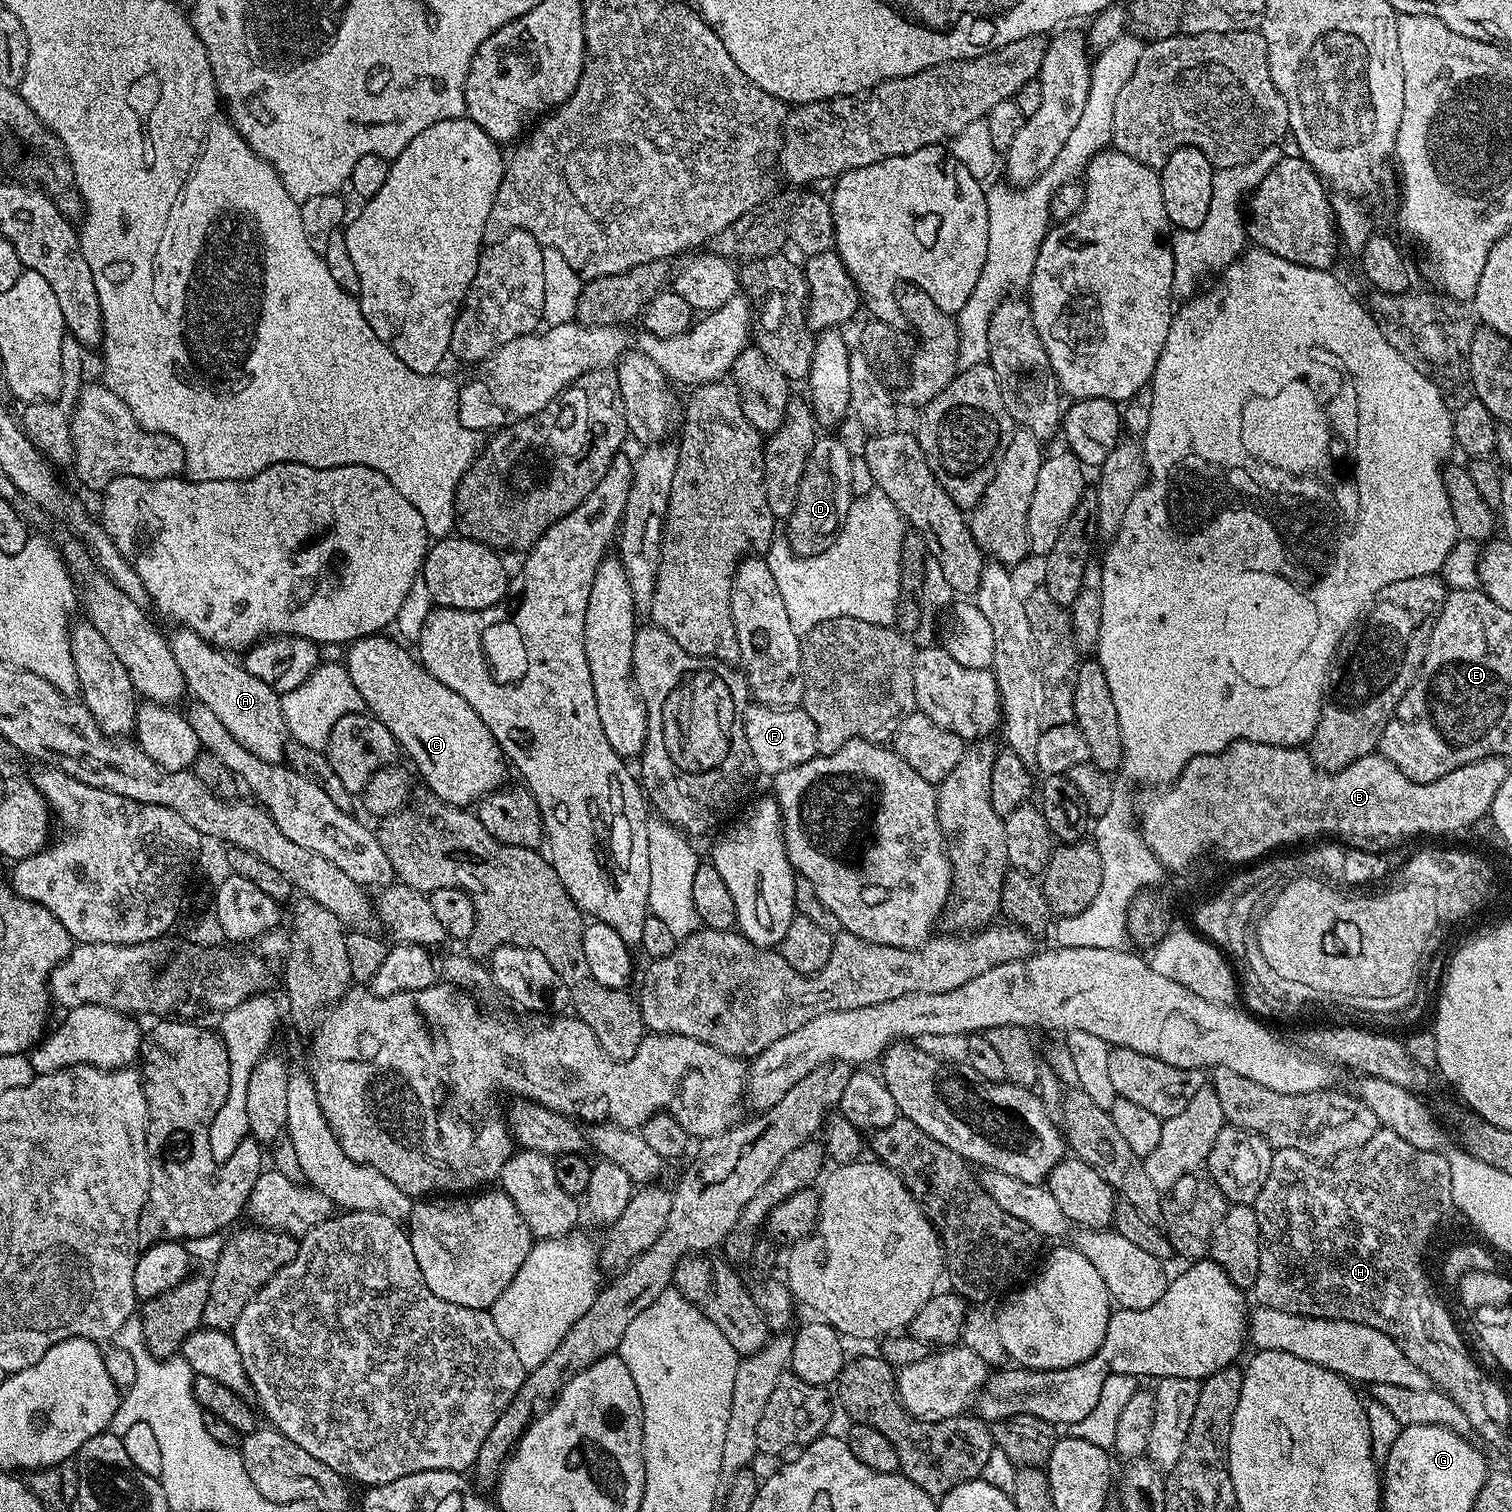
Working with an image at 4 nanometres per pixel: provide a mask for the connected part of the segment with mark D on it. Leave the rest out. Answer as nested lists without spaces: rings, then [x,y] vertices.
[[[821,435],[814,450],[810,450],[796,505],[786,521],[788,546],[797,556],[822,554],[822,550],[829,548],[840,533],[854,499],[850,486],[853,455],[853,449],[848,449],[836,436]]]

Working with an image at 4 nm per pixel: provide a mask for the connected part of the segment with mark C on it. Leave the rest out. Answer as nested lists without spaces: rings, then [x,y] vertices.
[[[388,634],[363,636],[361,640],[354,640],[347,645],[346,652],[348,657],[343,657],[342,663],[350,674],[354,690],[362,694],[365,709],[380,720],[382,726],[390,730],[390,734],[394,734],[396,743],[406,756],[408,752],[409,758],[416,763],[418,776],[420,771],[421,778],[428,783],[427,791],[431,795],[448,804],[472,806],[505,783],[506,757],[494,734],[490,734],[486,722],[474,714],[466,698],[454,694],[450,686],[442,686],[434,674],[426,671],[413,653],[411,656],[398,641],[391,640]]]

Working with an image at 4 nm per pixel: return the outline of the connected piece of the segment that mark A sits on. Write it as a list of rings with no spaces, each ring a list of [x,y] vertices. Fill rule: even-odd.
[[[180,626],[173,636],[167,637],[174,662],[184,675],[184,685],[189,693],[197,696],[203,707],[214,710],[214,714],[230,734],[246,750],[271,764],[281,763],[285,759],[285,747],[289,743],[288,726],[282,714],[281,693],[275,692],[262,678],[254,678],[244,669],[243,663],[231,660],[231,655],[221,649],[213,648],[197,632]]]

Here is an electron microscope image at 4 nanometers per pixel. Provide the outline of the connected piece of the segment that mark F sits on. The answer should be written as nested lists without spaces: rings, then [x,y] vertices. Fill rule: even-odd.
[[[749,703],[744,710],[744,729],[757,773],[764,775],[765,772],[768,778],[775,778],[782,770],[790,770],[790,766],[802,766],[802,762],[810,762],[820,752],[818,728],[803,706],[772,708],[768,704]]]

